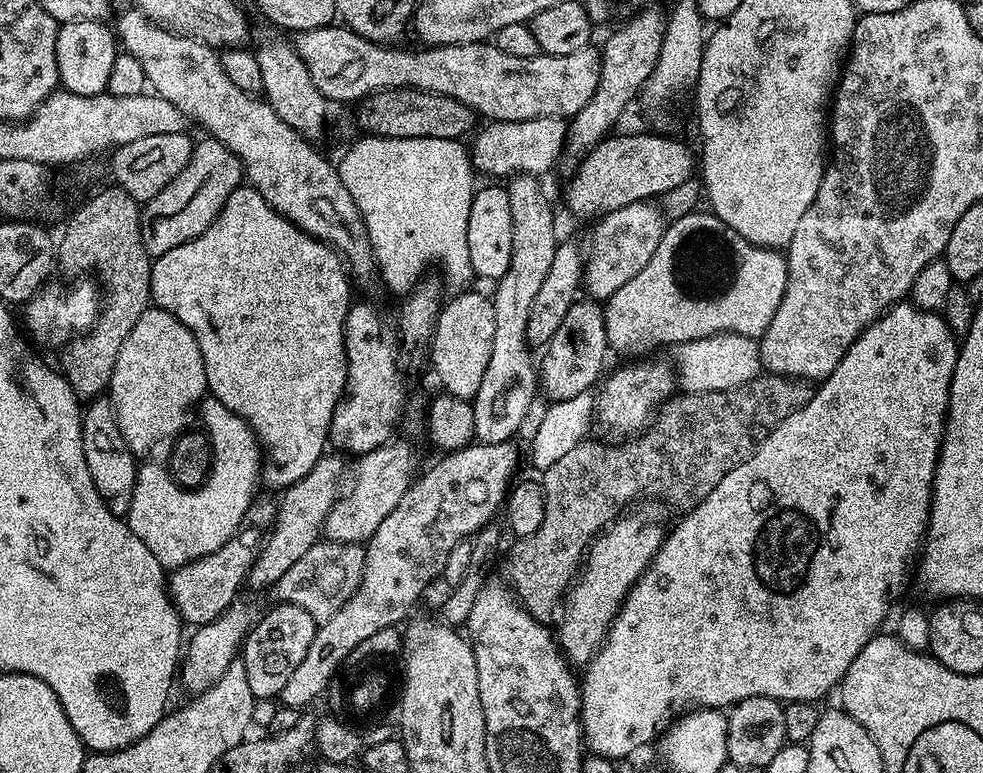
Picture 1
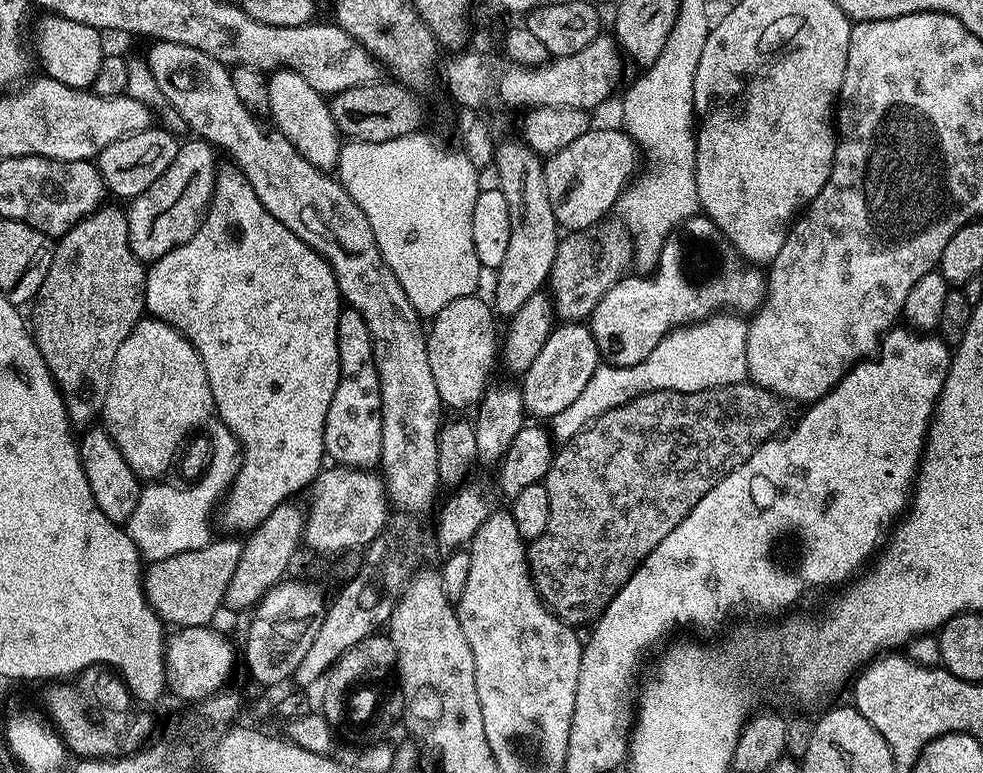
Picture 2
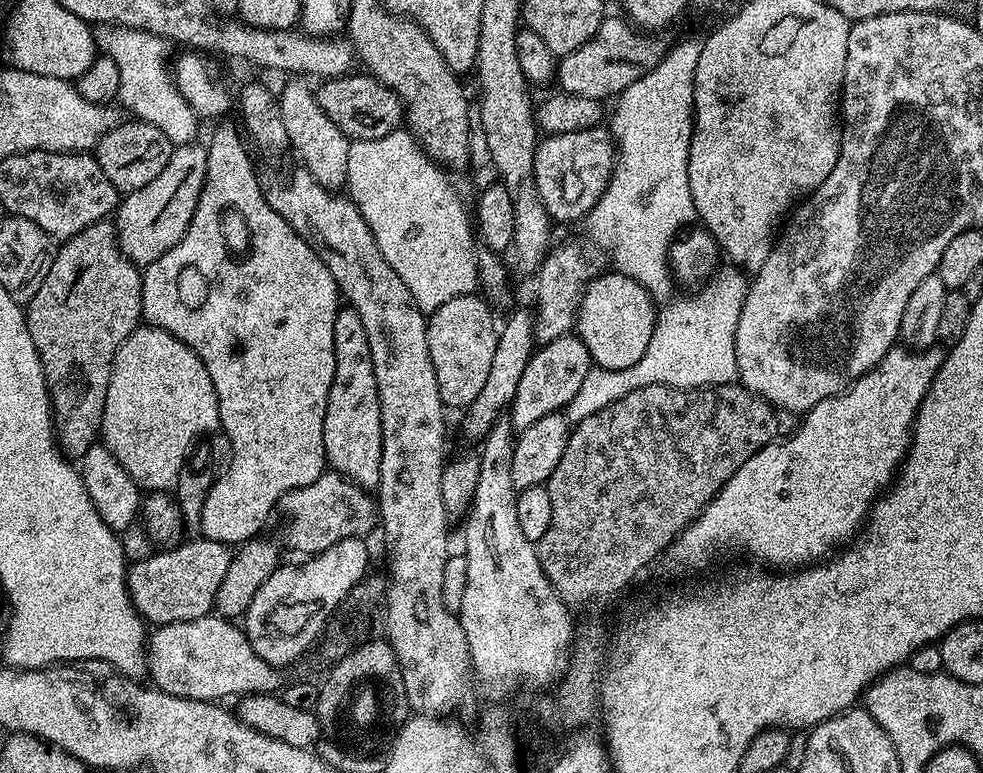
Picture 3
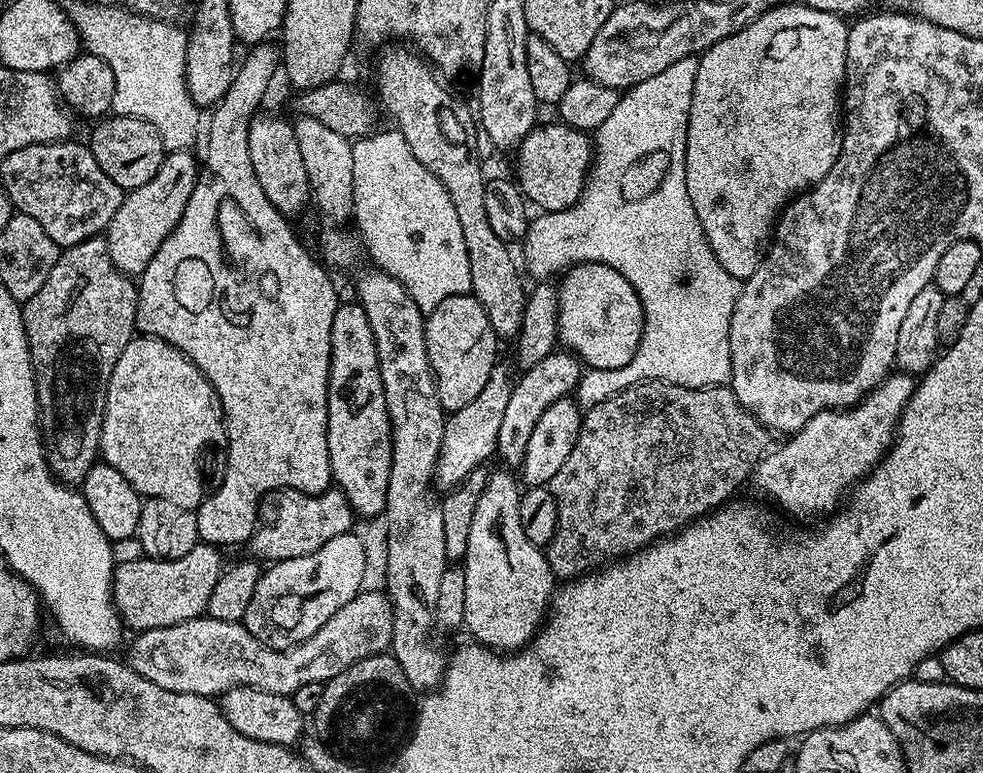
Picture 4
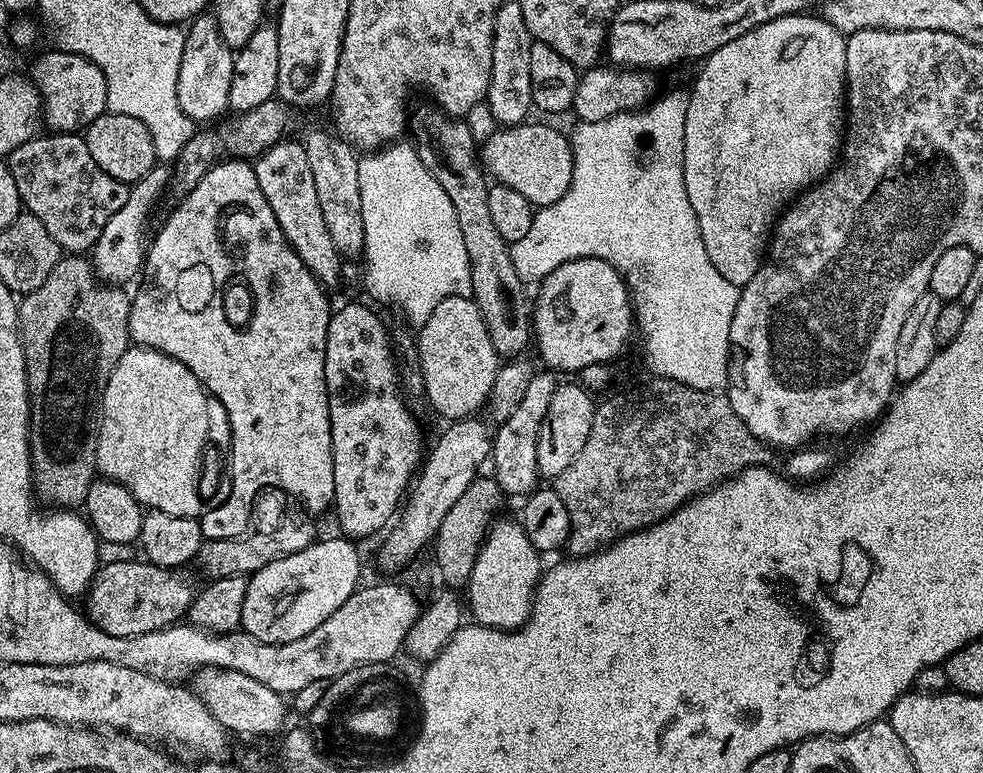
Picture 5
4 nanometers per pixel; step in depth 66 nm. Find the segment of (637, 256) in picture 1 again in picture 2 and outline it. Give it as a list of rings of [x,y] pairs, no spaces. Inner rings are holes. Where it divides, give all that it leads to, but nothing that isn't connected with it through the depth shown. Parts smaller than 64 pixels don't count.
[[[605,218],[593,228],[567,233],[556,245],[550,277],[551,287],[556,287],[551,293],[555,315],[564,322],[587,321],[606,290],[623,280],[633,264],[632,233],[619,218]]]

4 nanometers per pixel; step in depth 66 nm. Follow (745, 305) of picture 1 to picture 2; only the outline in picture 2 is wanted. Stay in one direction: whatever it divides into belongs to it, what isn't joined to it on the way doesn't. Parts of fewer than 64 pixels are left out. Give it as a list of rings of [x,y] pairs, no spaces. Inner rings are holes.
[[[703,214],[691,216],[666,238],[660,251],[660,263],[651,274],[625,275],[594,306],[590,327],[601,357],[611,367],[629,368],[642,362],[658,346],[667,332],[708,319],[713,314],[731,310],[736,314],[752,314],[764,303],[766,276],[757,265],[747,261],[718,226]]]

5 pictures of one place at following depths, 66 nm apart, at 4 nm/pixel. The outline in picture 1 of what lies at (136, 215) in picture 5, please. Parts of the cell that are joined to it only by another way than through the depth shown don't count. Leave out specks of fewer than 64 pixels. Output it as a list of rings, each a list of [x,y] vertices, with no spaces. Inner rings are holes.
[[[203,139],[193,143],[192,157],[186,166],[182,166],[182,174],[178,174],[178,178],[174,178],[174,182],[170,182],[161,192],[154,194],[154,198],[140,209],[142,246],[153,258],[166,254],[166,250],[174,250],[174,246],[182,246],[198,238],[198,234],[202,234],[202,230],[216,220],[222,206],[226,206],[226,198],[230,198],[235,188],[241,187],[239,158],[226,150],[222,142]]]

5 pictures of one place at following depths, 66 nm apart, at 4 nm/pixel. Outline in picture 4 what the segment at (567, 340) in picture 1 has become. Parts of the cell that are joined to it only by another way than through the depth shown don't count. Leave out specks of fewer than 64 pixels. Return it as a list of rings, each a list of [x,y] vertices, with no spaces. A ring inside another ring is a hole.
[[[553,350],[546,358],[542,358],[542,362],[538,362],[538,366],[525,368],[519,375],[512,385],[510,403],[506,405],[502,417],[502,426],[498,429],[498,442],[496,443],[496,456],[499,459],[504,459],[509,464],[505,465],[512,470],[519,469],[523,465],[526,446],[530,443],[530,434],[534,434],[534,426],[538,426],[538,418],[542,418],[542,414],[546,414],[546,409],[549,406],[554,406],[554,402],[571,397],[575,393],[582,375],[582,364],[567,350]]]

